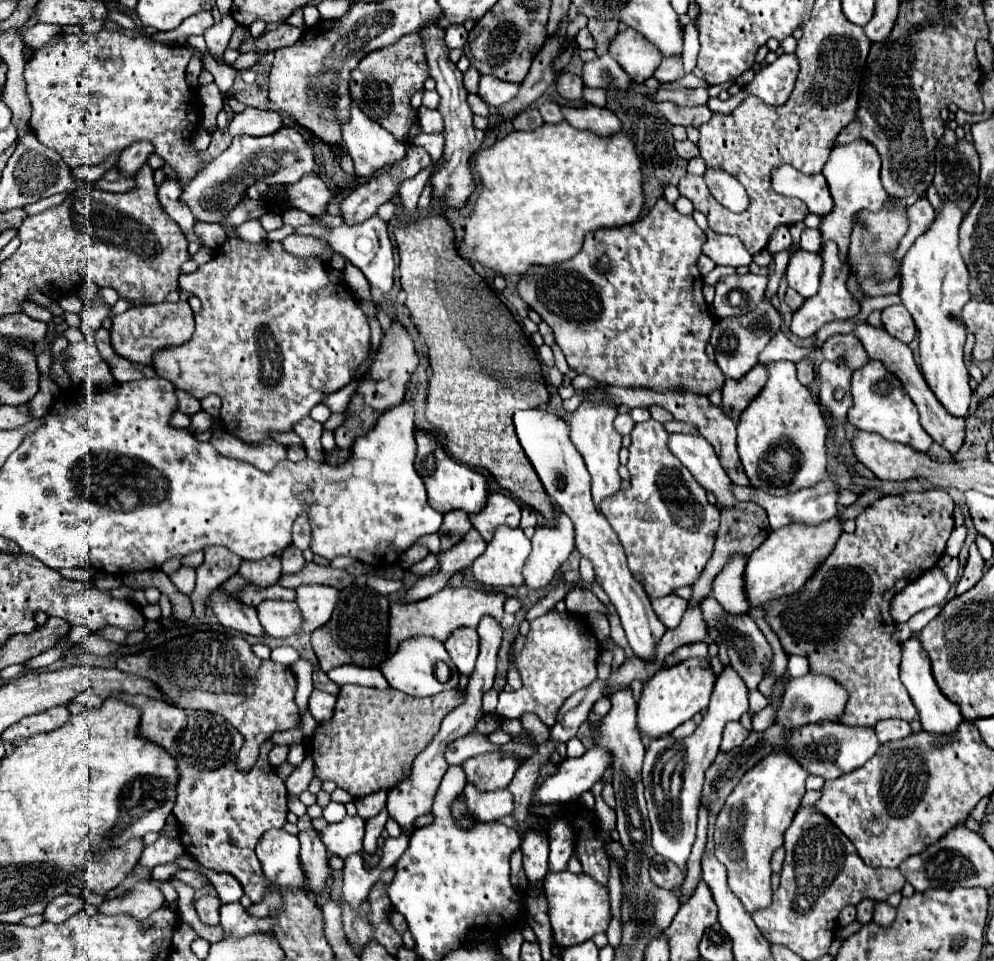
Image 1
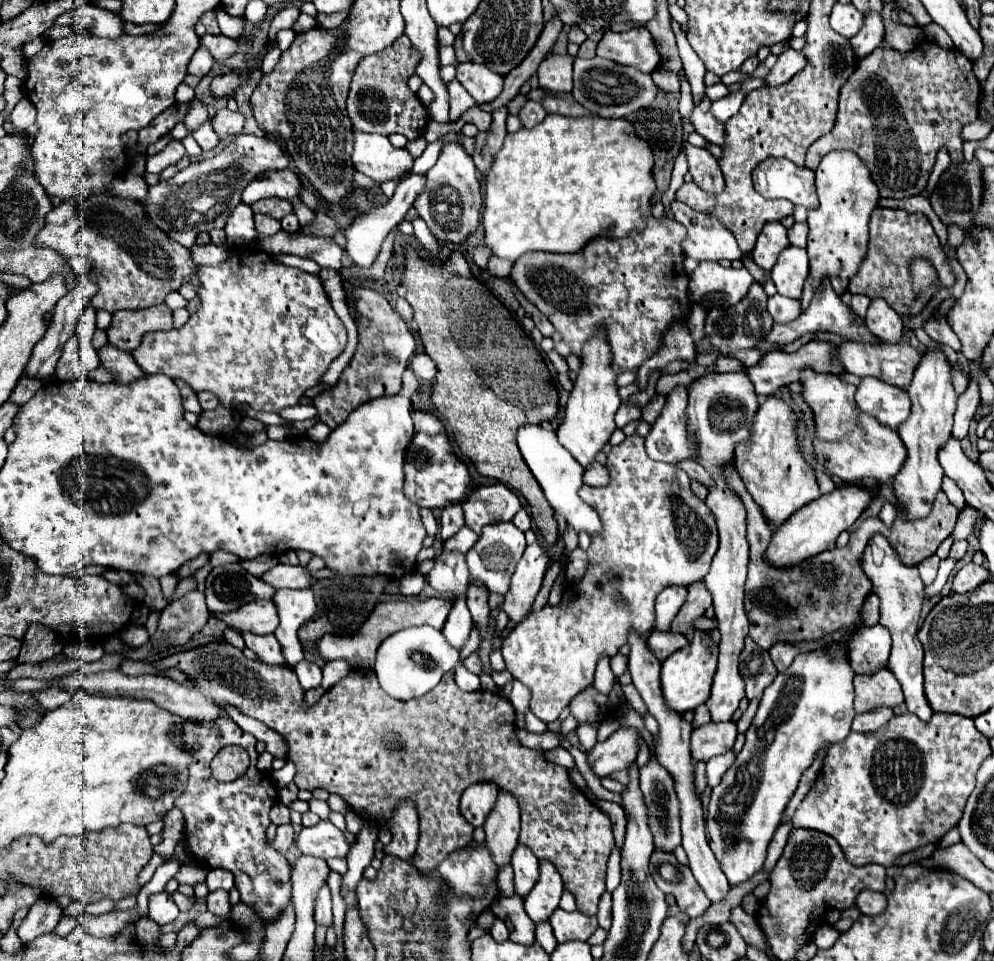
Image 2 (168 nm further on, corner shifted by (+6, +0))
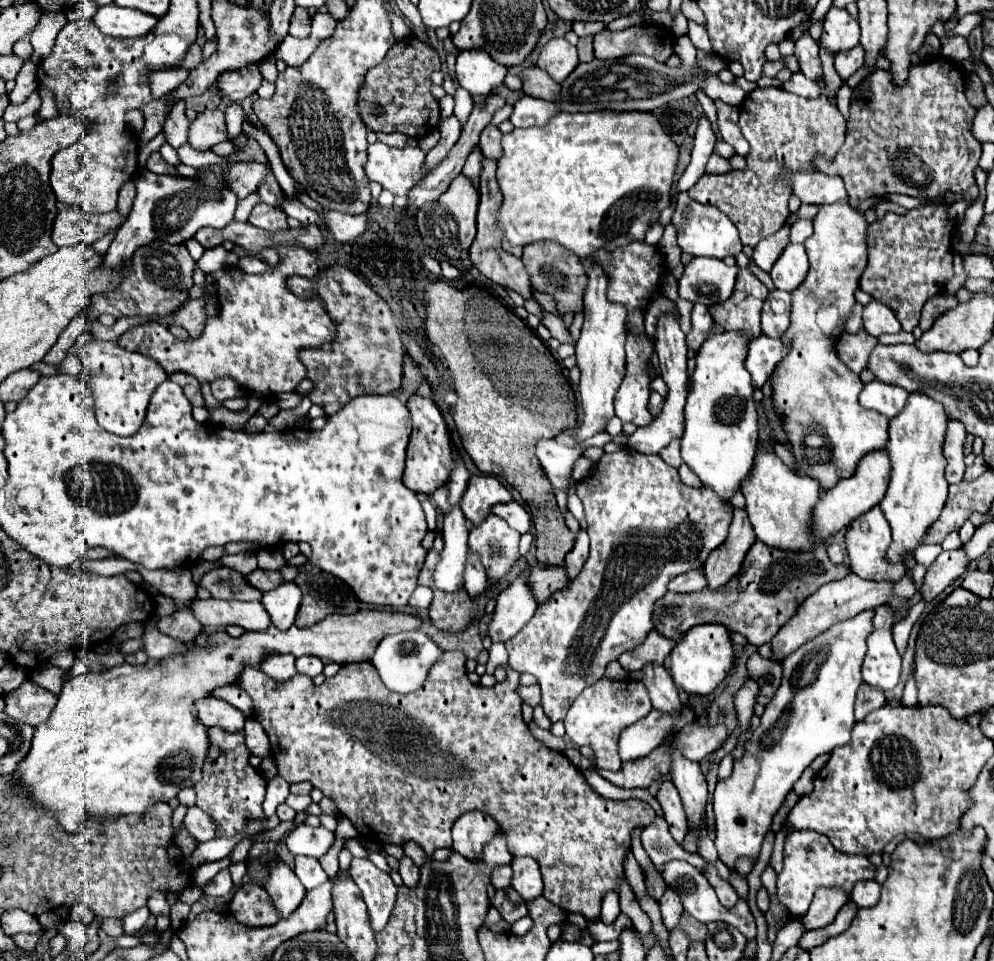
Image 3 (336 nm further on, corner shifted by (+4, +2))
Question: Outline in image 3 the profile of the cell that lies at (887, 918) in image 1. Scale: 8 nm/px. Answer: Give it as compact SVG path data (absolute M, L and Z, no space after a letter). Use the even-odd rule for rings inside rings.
M860 881L858 885L854 885L850 899L858 907L874 907L880 899L880 885L876 881Z

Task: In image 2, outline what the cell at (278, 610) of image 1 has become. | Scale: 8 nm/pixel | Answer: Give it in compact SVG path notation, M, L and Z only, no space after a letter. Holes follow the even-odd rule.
M256 599L244 607L238 607L236 611L230 611L228 615L212 615L220 621L224 621L228 627L234 627L238 631L252 631L256 635L268 635L274 633L278 627L278 615L272 599Z

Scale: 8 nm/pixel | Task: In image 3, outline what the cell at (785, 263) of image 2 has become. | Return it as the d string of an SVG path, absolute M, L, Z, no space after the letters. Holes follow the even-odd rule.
M790 243L774 263L770 277L776 289L792 293L804 281L806 273L808 273L808 255L804 251L804 245Z

